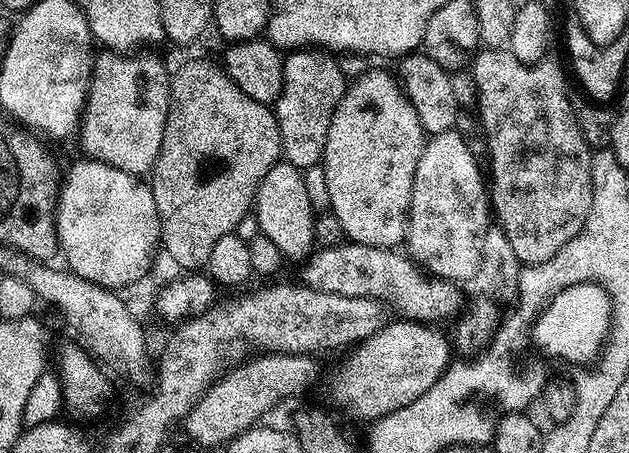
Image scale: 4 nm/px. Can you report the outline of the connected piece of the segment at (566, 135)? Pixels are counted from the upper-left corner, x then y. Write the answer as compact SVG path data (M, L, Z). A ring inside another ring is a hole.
M481 47L472 57L470 75L476 87L478 109L480 108L480 120L484 123L484 136L488 139L488 156L492 159L492 180L490 176L490 208L494 213L494 220L506 238L509 239L511 249L516 253L521 265L541 264L546 262L570 242L582 230L586 218L590 214L590 202L592 201L592 179L590 178L590 162L592 161L593 149L588 147L586 138L576 121L576 108L568 97L568 84L564 81L564 72L552 61L545 58L539 64L523 64L514 58L511 50L504 48Z

